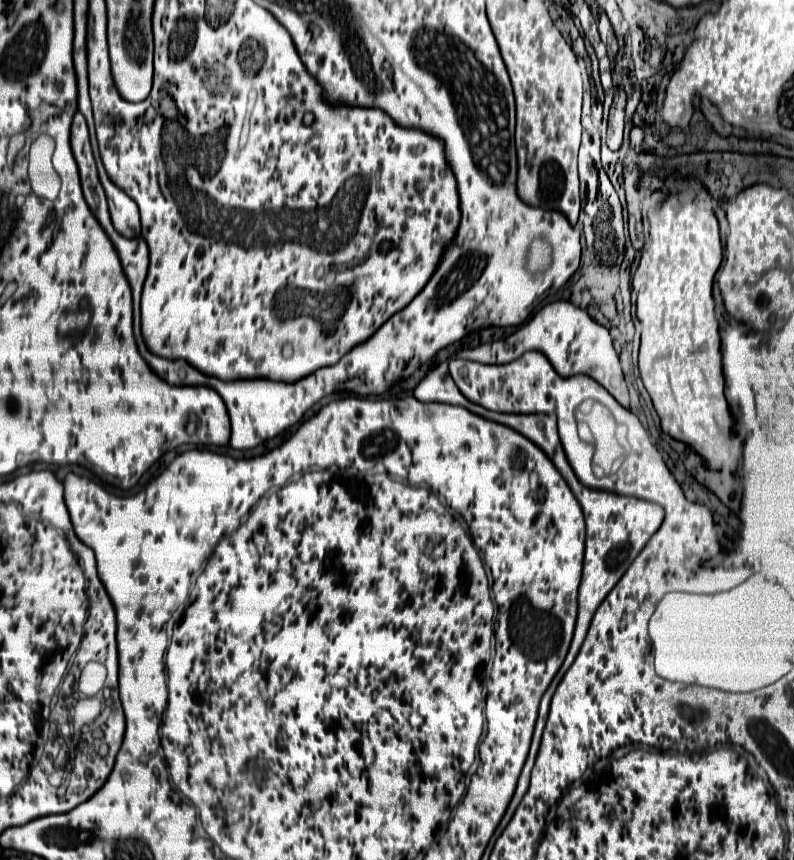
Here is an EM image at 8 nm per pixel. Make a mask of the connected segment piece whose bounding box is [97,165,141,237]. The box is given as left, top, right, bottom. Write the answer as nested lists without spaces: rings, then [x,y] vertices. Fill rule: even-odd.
[[[97,165],[97,169],[99,169],[101,185],[107,193],[109,213],[111,213],[111,221],[113,221],[115,229],[123,237],[139,237],[141,235],[141,223],[139,223],[139,209],[137,209],[135,201],[127,193],[123,193],[117,185],[111,183],[111,179],[107,177],[107,173],[101,165]]]

